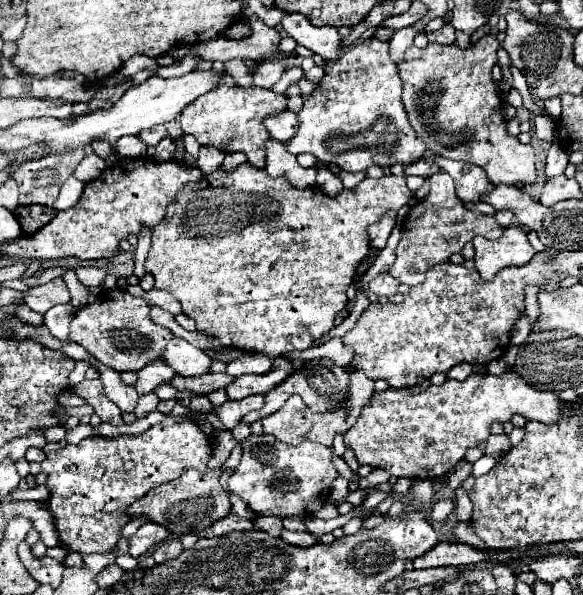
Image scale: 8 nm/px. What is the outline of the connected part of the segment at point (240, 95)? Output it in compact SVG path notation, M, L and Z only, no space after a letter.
M223 80L217 90L199 96L189 108L181 112L179 124L185 134L195 136L195 140L203 146L215 146L223 152L243 152L249 158L249 164L257 168L265 168L265 140L269 132L263 126L267 116L279 114L285 110L287 98L283 94L275 94L271 90L263 90L257 86L243 88Z

